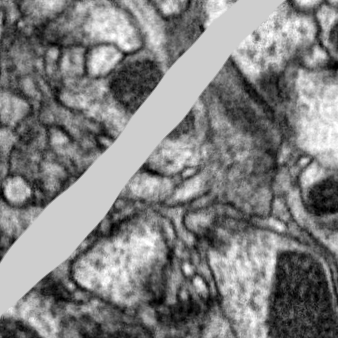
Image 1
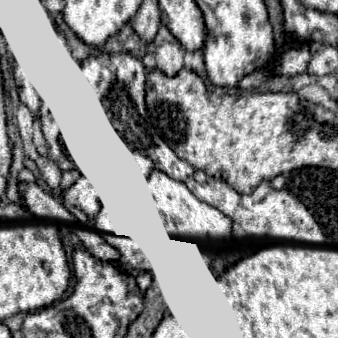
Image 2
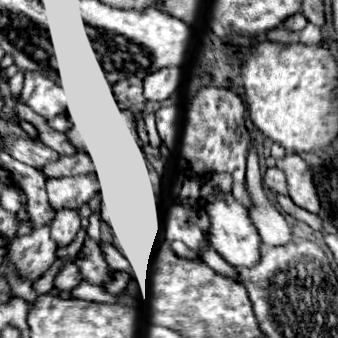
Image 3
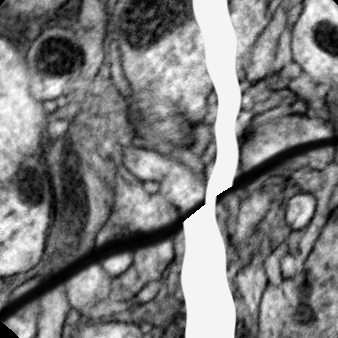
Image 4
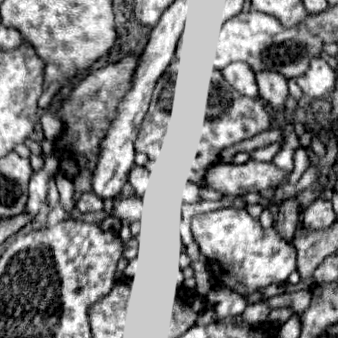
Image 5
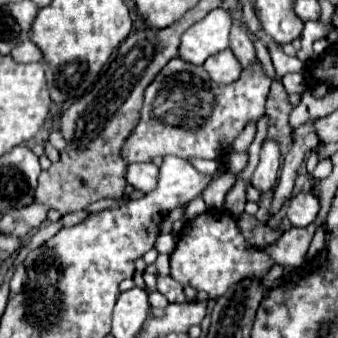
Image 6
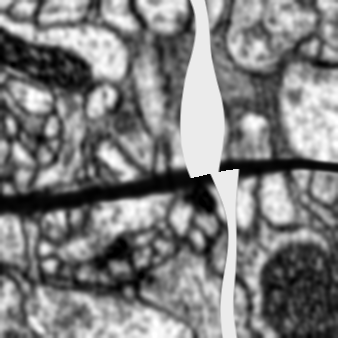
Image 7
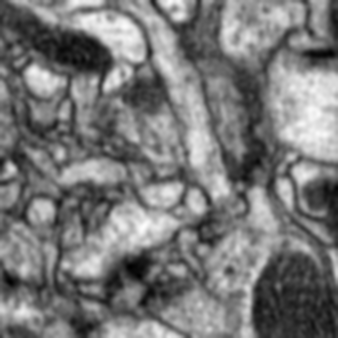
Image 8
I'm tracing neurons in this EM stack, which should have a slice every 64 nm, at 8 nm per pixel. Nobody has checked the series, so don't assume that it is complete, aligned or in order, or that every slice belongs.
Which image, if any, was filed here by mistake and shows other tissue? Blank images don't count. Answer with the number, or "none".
2

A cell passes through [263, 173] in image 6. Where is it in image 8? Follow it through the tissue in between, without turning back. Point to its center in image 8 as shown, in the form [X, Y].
[72, 230]

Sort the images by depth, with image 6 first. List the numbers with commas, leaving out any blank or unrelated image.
6, 4, 1, 5, 8, 7, 3

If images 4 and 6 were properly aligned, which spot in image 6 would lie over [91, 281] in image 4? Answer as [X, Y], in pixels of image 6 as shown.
[219, 38]

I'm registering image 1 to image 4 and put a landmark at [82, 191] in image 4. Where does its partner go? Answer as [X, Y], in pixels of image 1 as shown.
[239, 125]

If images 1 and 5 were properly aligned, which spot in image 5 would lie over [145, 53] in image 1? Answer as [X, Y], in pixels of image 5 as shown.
[170, 62]

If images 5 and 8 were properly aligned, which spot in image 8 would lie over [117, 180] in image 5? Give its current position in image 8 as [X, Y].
[206, 183]

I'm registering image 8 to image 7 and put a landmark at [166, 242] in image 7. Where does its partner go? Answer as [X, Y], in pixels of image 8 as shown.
[171, 263]

